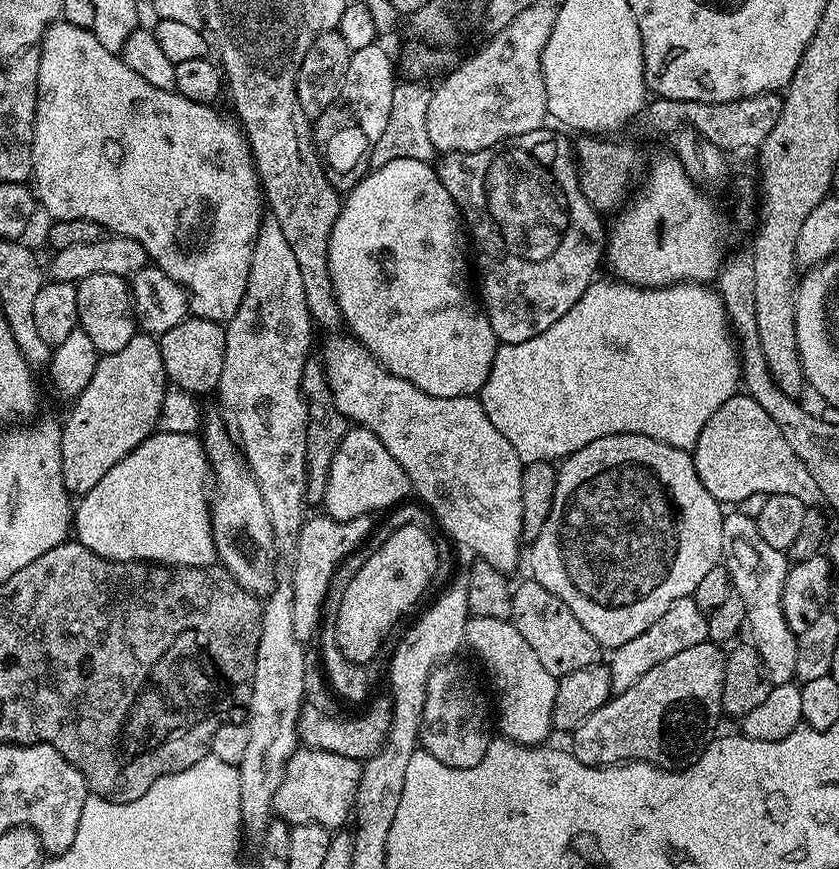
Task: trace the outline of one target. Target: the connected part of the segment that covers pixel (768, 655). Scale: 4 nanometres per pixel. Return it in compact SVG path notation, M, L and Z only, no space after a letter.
M733 510L722 522L722 563L730 574L732 588L742 598L742 606L746 606L746 632L752 635L750 643L758 650L766 674L773 684L793 683L798 666L797 633L790 630L786 614L782 614L782 586L790 567L788 556L762 539L755 519Z

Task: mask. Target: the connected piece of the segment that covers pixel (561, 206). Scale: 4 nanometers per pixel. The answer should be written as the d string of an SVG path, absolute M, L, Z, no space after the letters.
M545 126L538 130L530 130L530 134L522 134L518 138L504 140L501 144L495 144L486 150L445 152L434 164L442 186L446 186L450 198L454 198L454 202L460 208L467 235L470 237L471 247L472 244L476 247L474 268L475 271L476 268L480 271L478 300L482 305L482 310L487 314L490 326L494 330L496 339L500 344L526 342L540 334L542 330L550 330L550 326L554 326L554 322L558 322L558 318L562 318L562 314L566 314L566 310L570 310L570 306L574 306L578 302L578 298L582 298L582 294L591 286L593 280L597 279L598 272L596 272L596 267L599 264L601 267L602 259L606 254L606 224L605 221L600 221L603 220L601 213L592 208L590 202L586 202L586 198L582 194L582 186L576 173L573 145L566 137L559 136L556 132L551 132L550 128Z

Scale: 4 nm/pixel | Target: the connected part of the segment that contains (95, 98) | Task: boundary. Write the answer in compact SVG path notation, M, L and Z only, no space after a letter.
M57 19L51 24L38 45L40 61L38 62L38 82L36 83L36 123L32 125L32 175L34 195L52 215L53 221L89 219L100 223L109 233L129 236L141 242L152 236L150 243L150 260L155 267L163 270L174 282L188 291L190 308L202 319L227 322L238 310L236 284L246 284L250 262L249 251L254 246L254 238L260 229L262 215L262 189L260 177L256 174L256 165L252 162L252 153L248 150L247 139L235 123L232 124L211 104L190 102L190 98L180 95L175 90L150 86L146 78L134 74L124 59L106 50L91 28L67 24L64 19Z

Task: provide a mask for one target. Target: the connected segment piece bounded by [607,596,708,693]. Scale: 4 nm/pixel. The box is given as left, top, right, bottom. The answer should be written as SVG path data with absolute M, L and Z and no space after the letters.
M691 596L678 598L678 602L674 602L674 606L670 606L670 610L666 610L666 614L658 618L658 622L654 622L654 626L642 630L638 638L630 638L630 642L611 649L612 660L607 661L612 679L611 691L618 693L630 690L630 686L634 686L634 682L638 682L642 674L654 670L654 666L666 662L666 658L674 658L674 654L682 654L682 650L690 650L690 646L698 646L707 640L708 617L706 613L694 603Z

